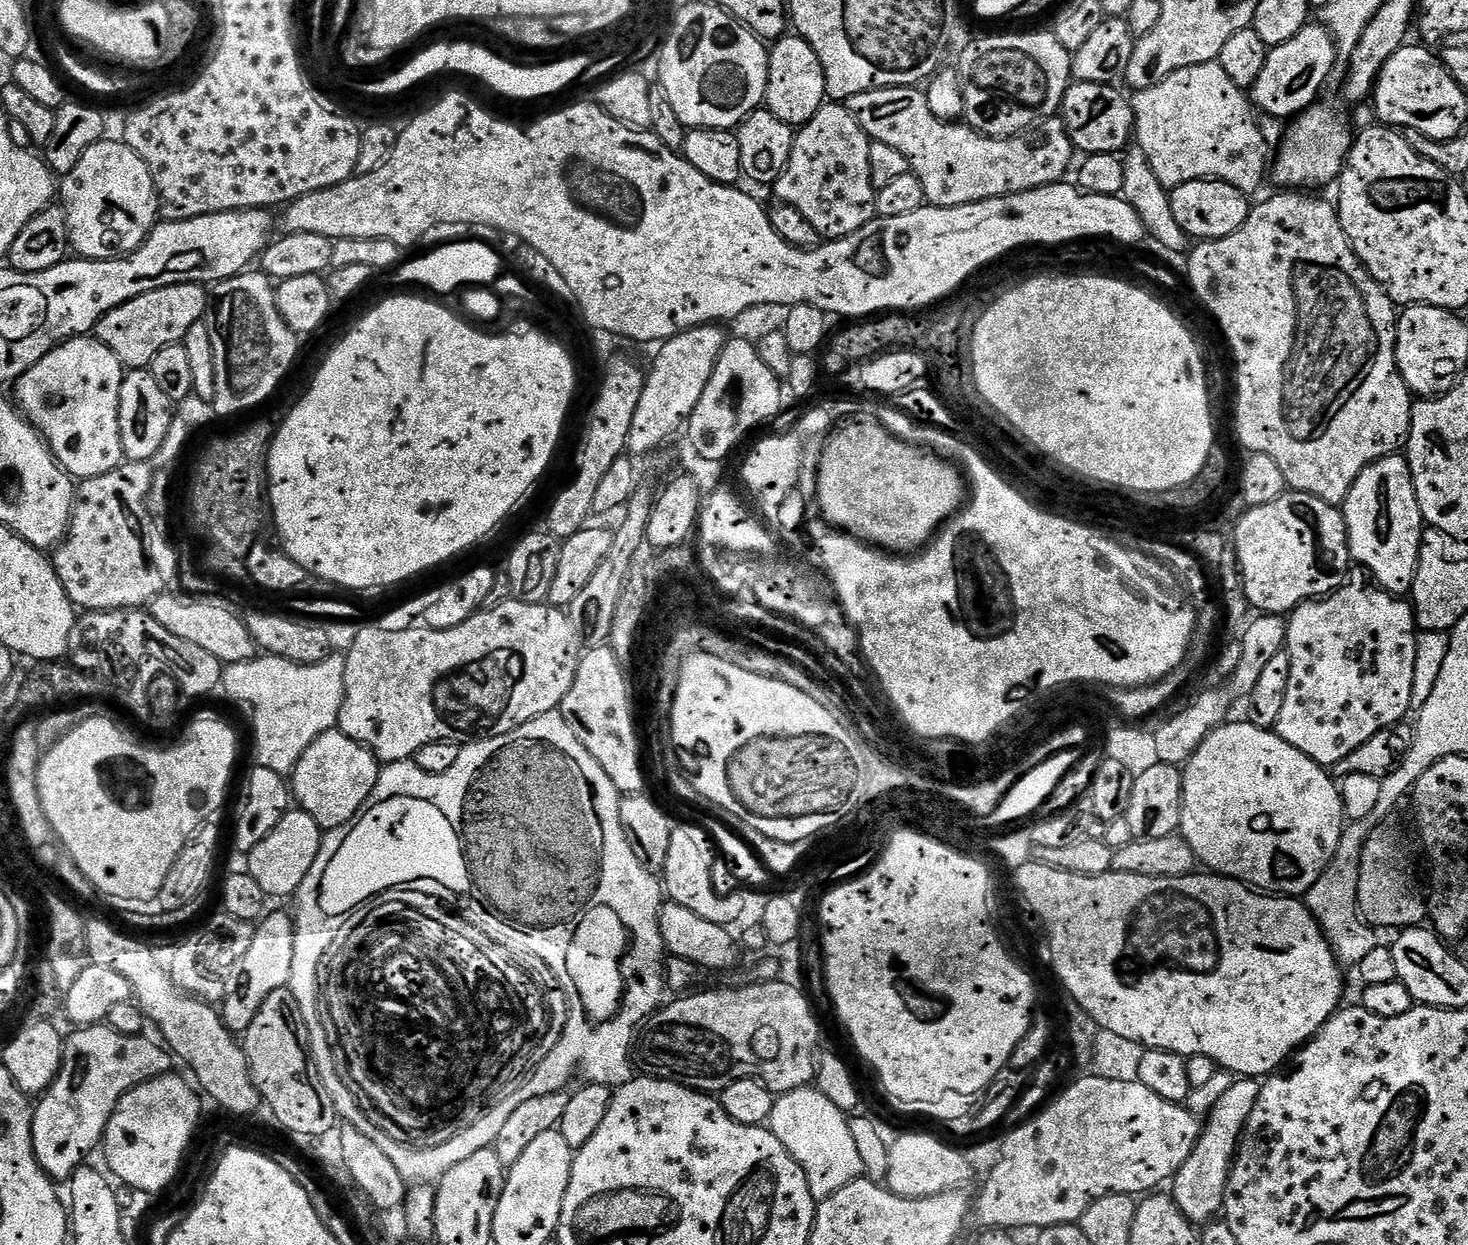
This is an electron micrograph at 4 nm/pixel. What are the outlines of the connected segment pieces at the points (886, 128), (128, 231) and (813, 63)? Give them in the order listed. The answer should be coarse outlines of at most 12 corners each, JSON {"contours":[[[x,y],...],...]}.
{"contours":[[[916,86],[850,107],[933,208],[1061,183],[1060,118],[1018,136],[940,120]],[[128,144],[90,146],[58,184],[71,251],[127,256],[160,216]],[[785,34],[768,53],[764,104],[802,126],[828,91],[814,46]]]}

